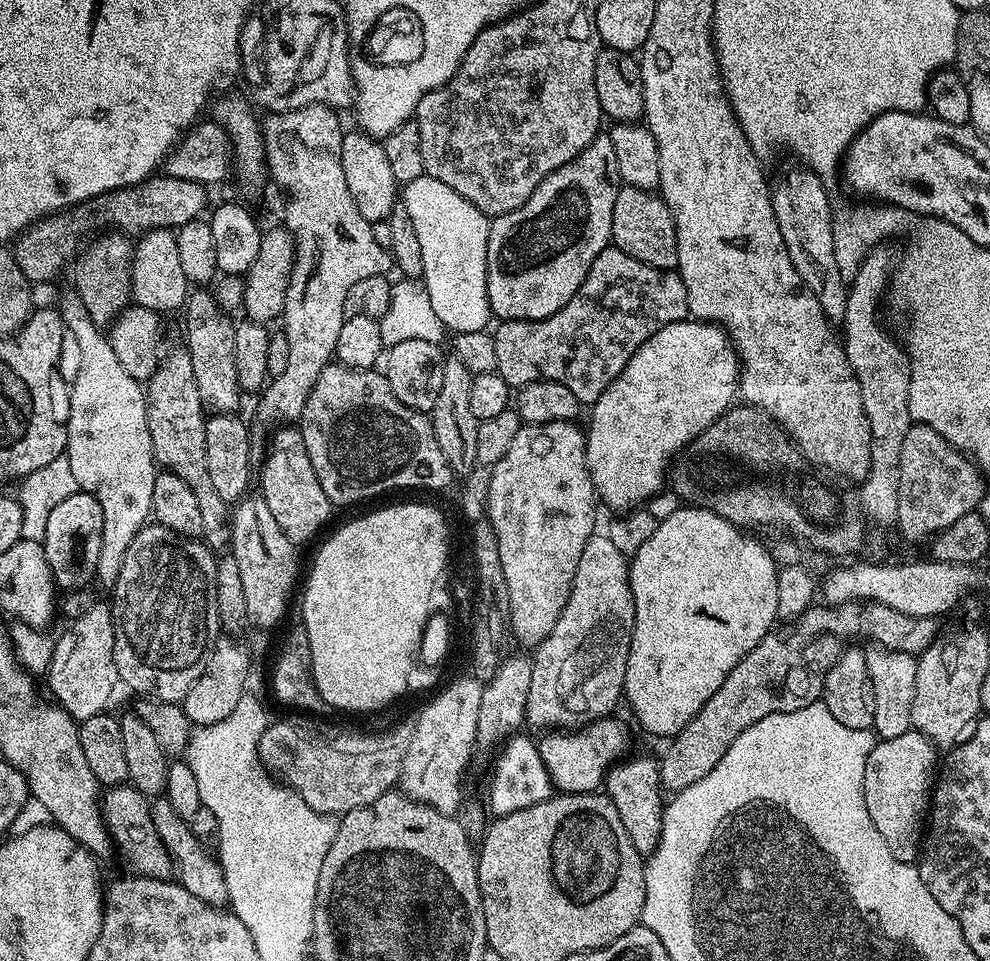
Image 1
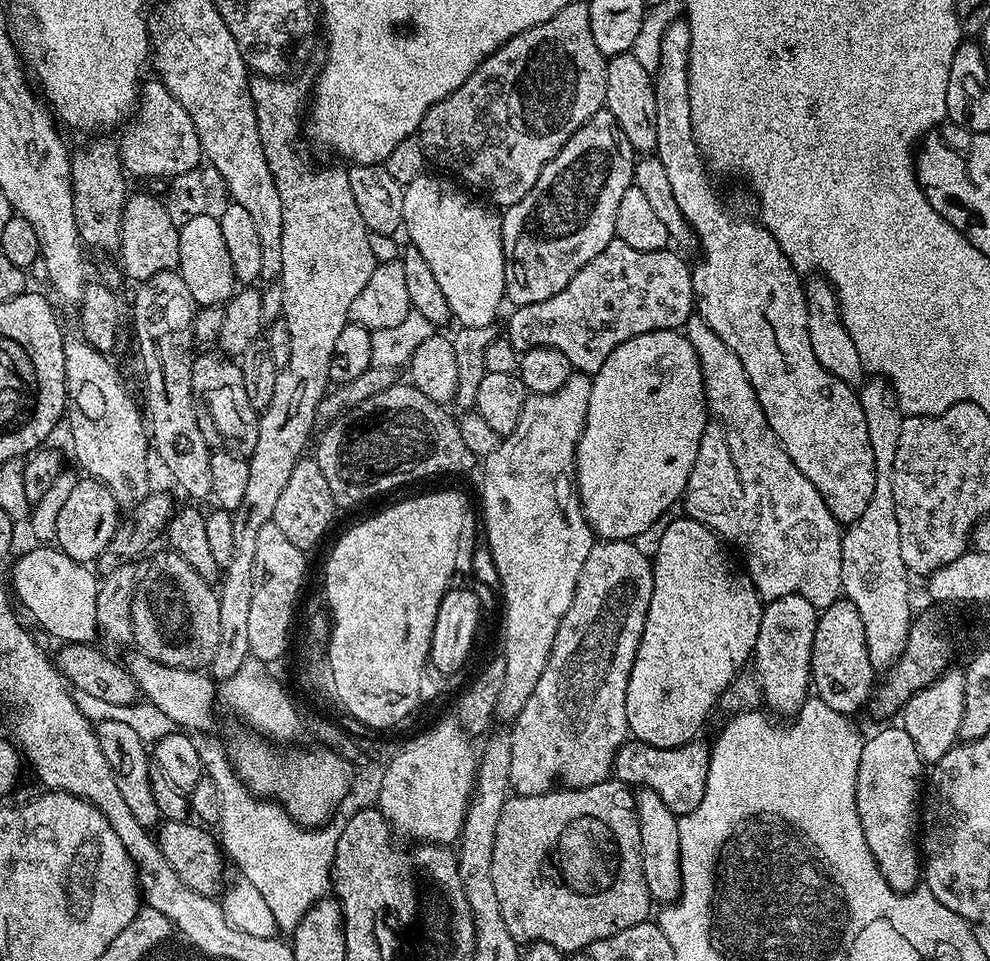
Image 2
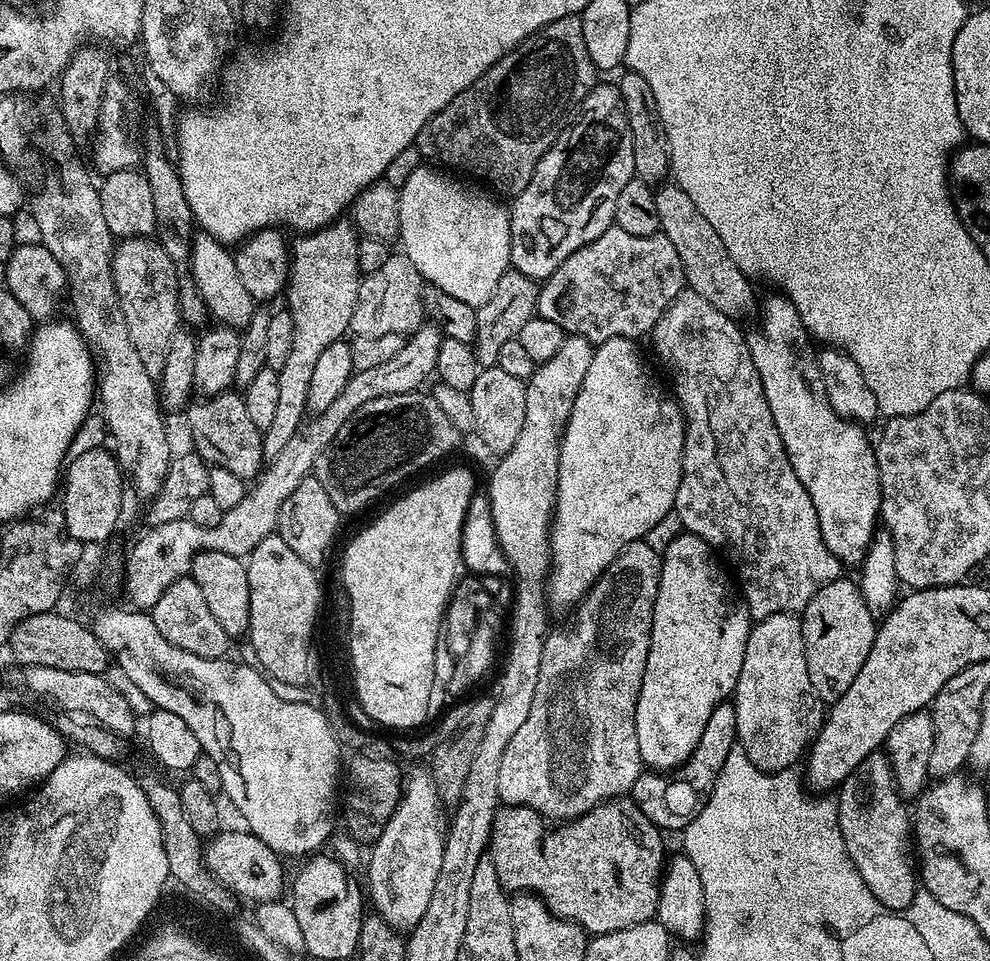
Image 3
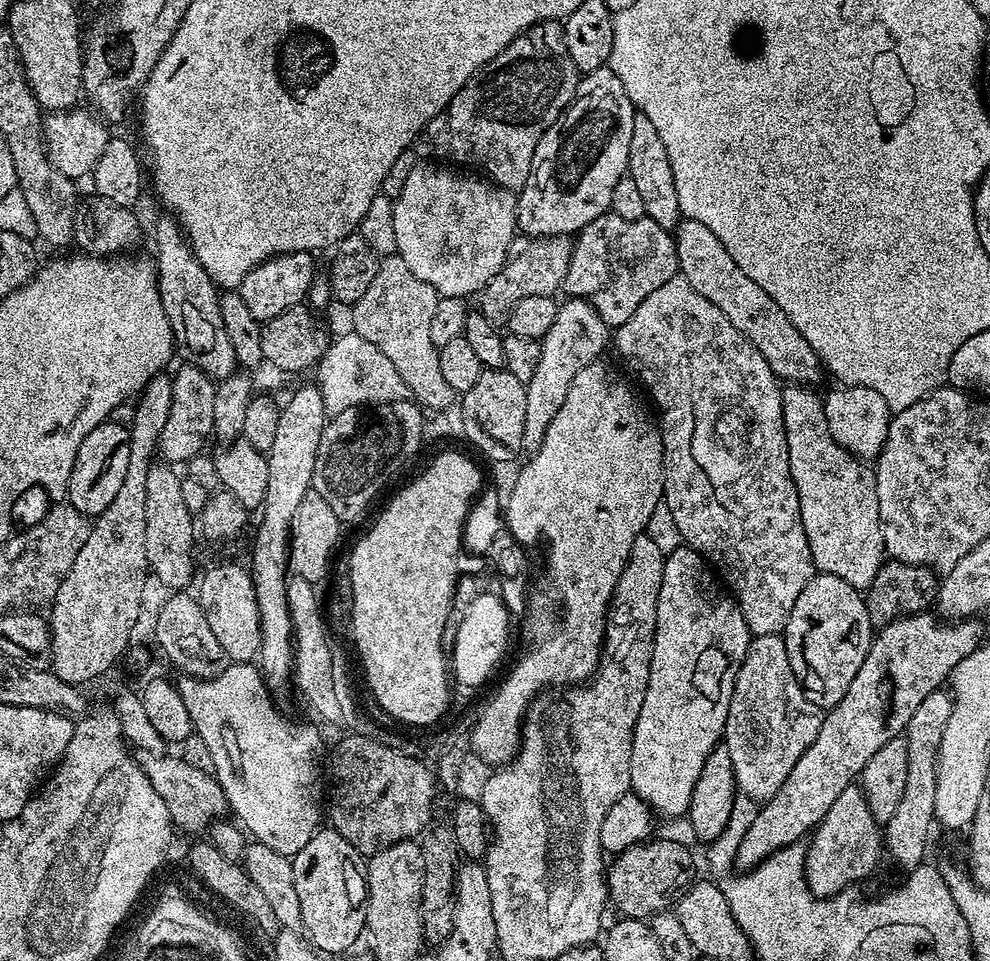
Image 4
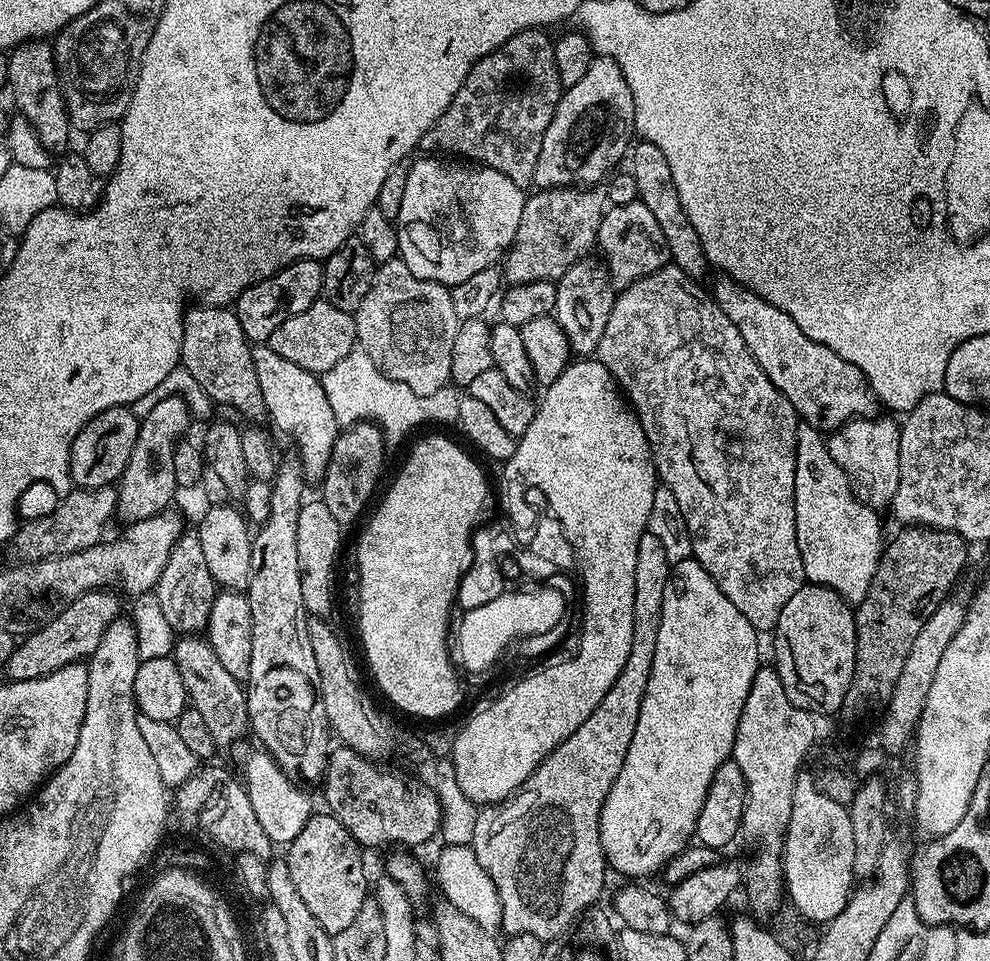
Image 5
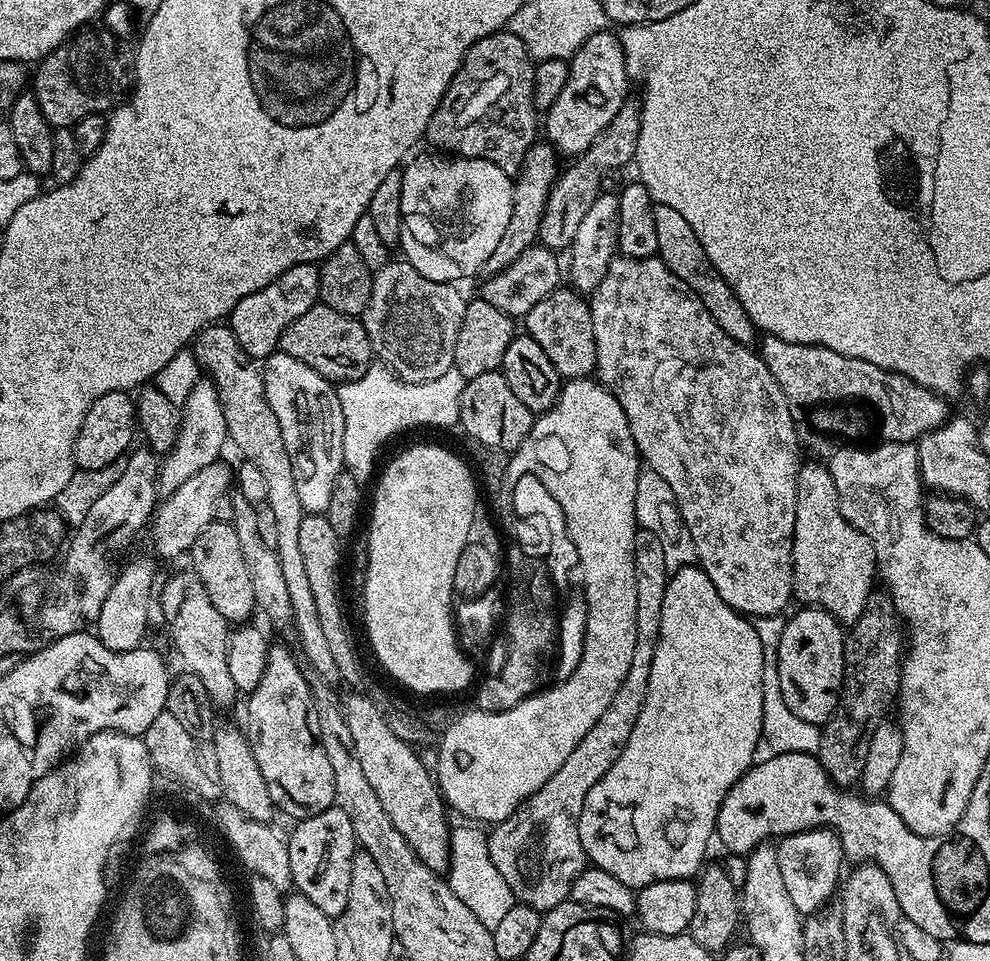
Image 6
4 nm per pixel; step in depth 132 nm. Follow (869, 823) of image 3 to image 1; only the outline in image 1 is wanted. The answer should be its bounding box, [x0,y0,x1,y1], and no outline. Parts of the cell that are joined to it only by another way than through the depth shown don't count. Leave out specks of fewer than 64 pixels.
[864,730,938,864]

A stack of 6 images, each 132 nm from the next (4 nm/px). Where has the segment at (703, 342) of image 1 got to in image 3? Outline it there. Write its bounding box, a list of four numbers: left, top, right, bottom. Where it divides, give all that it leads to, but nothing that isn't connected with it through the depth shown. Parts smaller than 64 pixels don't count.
[546,336,684,608]

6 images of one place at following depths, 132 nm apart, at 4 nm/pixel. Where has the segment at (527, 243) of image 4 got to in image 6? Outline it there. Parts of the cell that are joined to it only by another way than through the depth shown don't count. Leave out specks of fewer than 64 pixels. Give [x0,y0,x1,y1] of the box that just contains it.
[539,98,640,250]

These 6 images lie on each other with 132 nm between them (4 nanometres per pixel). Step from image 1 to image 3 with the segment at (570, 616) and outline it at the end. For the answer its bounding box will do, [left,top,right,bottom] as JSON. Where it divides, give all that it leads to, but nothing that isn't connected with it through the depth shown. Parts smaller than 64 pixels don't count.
[498,540,661,822]

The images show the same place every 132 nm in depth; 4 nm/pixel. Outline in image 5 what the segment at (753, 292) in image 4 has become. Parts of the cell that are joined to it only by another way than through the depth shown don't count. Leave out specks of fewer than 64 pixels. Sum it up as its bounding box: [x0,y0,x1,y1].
[710,278,878,430]

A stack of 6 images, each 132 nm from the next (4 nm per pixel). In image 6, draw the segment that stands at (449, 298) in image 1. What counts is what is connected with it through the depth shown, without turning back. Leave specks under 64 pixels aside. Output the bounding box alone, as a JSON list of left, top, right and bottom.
[399,154,514,284]

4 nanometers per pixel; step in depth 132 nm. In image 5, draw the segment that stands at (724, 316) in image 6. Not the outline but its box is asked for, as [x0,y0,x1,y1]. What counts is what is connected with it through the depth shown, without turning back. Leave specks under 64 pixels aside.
[630,140,710,281]

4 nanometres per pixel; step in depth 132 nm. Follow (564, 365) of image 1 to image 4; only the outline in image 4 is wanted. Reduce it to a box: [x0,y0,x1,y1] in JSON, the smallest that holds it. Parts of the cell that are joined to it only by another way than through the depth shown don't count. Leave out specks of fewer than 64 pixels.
[563,211,680,330]

